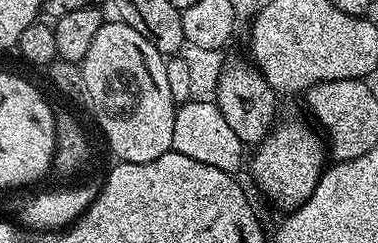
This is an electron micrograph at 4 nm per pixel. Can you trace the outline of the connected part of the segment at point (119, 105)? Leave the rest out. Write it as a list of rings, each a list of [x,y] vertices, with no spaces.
[[[118,19],[104,20],[89,51],[85,51],[85,59],[81,66],[86,90],[89,91],[89,108],[95,112],[95,121],[99,124],[99,129],[103,132],[103,137],[107,140],[115,159],[129,163],[149,163],[161,155],[172,152],[177,102],[169,91],[169,82],[165,75],[165,57],[145,35],[141,35]]]

